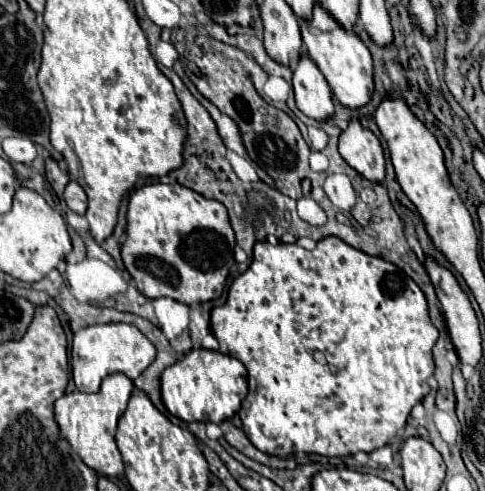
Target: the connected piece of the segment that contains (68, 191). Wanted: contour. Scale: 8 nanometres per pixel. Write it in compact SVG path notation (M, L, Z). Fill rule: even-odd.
M71 180L67 184L63 198L65 198L69 210L73 210L75 214L85 214L85 210L87 210L87 194L81 188L81 184L77 184L77 180Z

